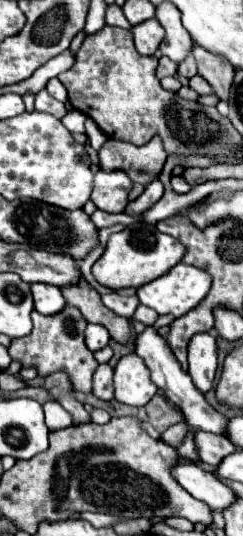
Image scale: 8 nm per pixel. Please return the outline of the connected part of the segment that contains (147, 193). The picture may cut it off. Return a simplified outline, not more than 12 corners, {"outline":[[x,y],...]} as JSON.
{"outline":[[154,180],[126,206],[130,216],[146,212],[160,200],[162,182]]}

